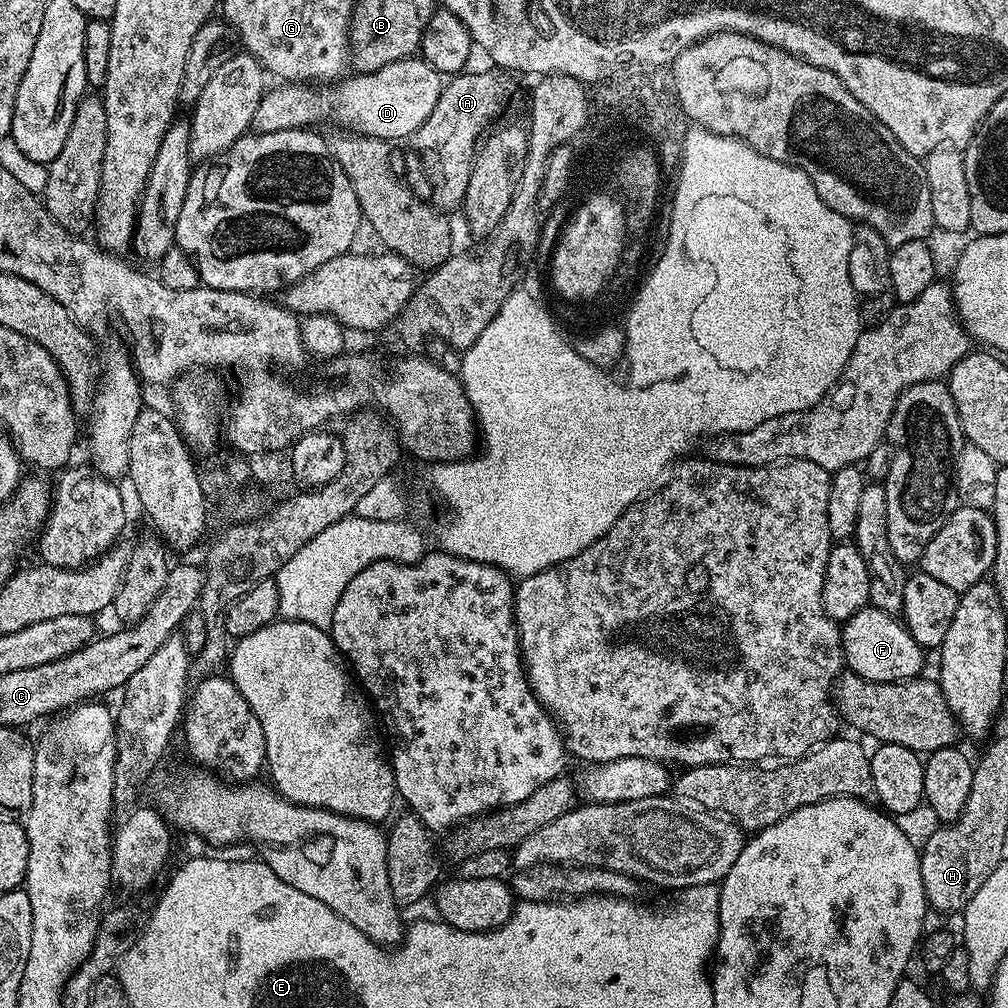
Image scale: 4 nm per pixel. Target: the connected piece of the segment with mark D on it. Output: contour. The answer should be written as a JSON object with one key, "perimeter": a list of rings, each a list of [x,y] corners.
{"perimeter":[[[409,58],[390,62],[390,66],[382,66],[382,70],[377,72],[352,74],[339,82],[328,82],[323,86],[317,86],[312,82],[280,82],[277,85],[277,88],[269,87],[265,91],[264,97],[258,102],[258,110],[254,110],[252,128],[256,132],[308,128],[313,126],[312,124],[324,124],[327,120],[333,120],[336,124],[342,124],[343,129],[351,130],[353,133],[395,142],[394,140],[404,140],[407,136],[408,139],[415,137],[422,122],[430,118],[430,110],[438,106],[438,98],[442,94],[445,81],[441,73],[429,66],[423,58]]]}

